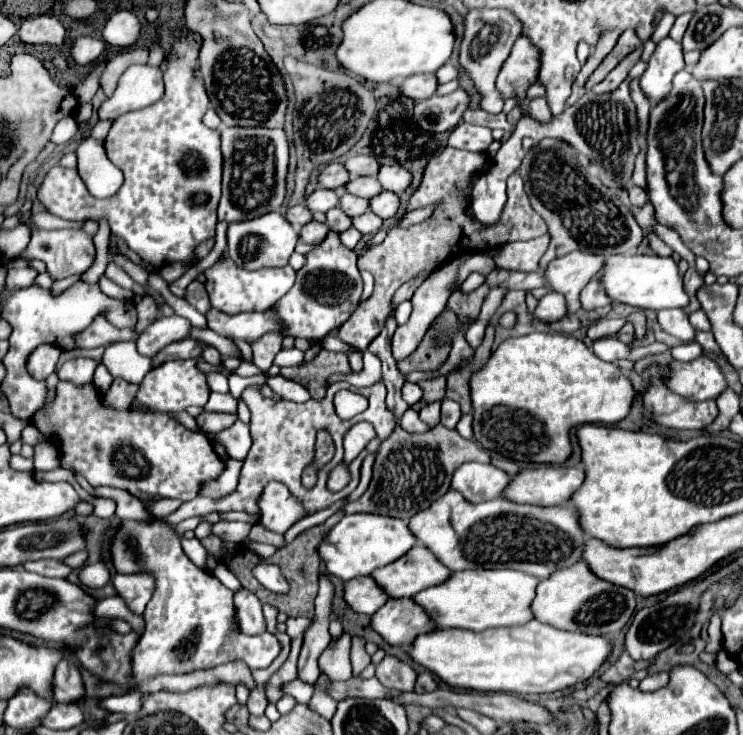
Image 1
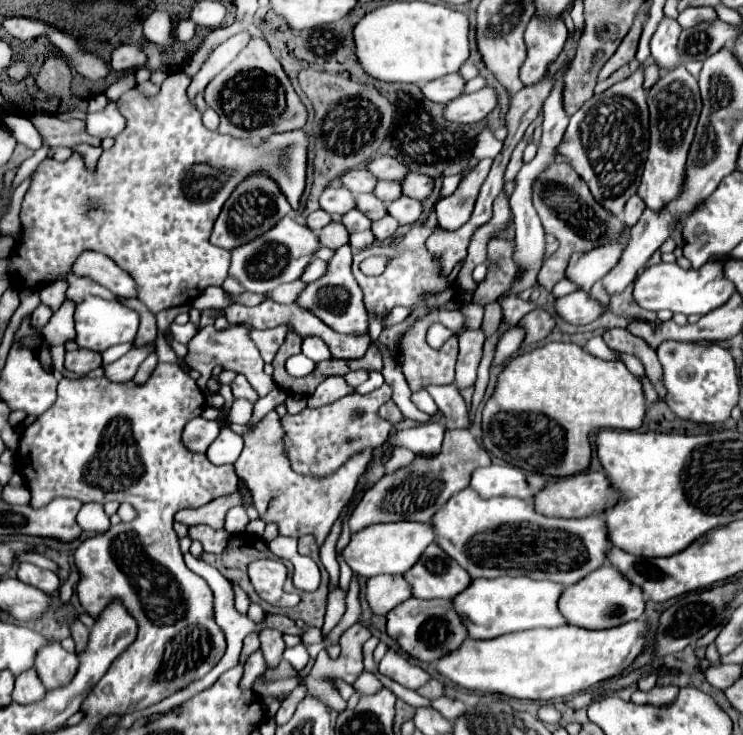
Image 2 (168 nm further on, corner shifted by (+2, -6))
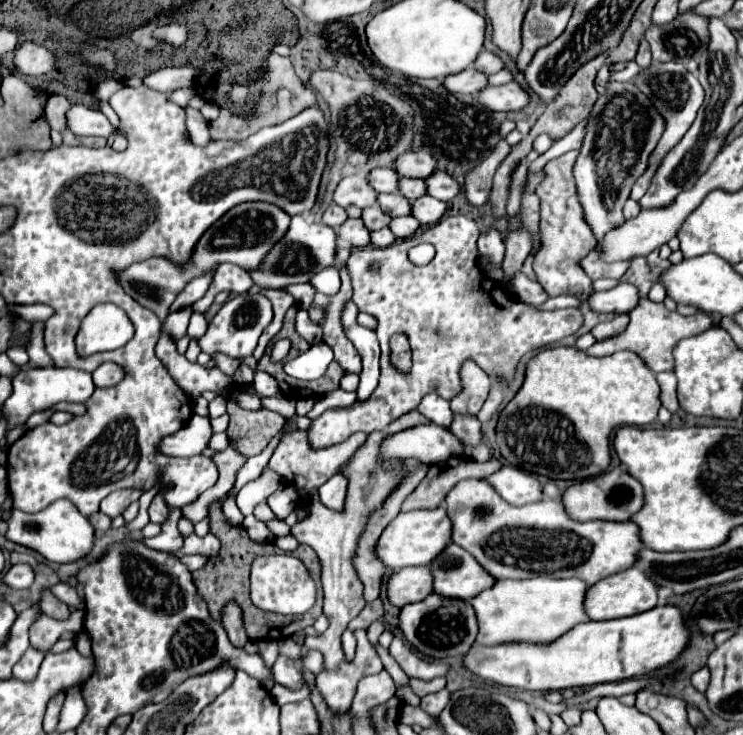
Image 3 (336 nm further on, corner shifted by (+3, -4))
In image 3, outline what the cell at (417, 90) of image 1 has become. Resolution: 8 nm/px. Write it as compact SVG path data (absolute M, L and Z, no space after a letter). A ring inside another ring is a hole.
M468 67L456 75L448 75L444 77L444 87L450 93L480 93L486 87L486 75L478 73L474 67Z

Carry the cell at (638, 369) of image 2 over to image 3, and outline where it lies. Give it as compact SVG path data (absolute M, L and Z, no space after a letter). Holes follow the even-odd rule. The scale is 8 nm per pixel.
M640 299L640 303L628 313L628 317L630 317L630 323L622 335L598 341L590 349L586 349L586 353L602 357L602 355L612 355L616 351L632 351L632 353L638 353L638 357L642 357L642 361L646 361L646 365L654 373L670 371L666 367L672 367L672 355L670 355L672 347L684 337L694 337L694 335L704 333L710 327L714 327L714 321L708 313L698 311L696 315L682 317L678 313L668 311L662 303L652 303L650 299Z

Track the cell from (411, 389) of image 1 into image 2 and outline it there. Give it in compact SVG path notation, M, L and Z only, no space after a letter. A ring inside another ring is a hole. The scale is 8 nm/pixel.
M417 391L413 393L413 403L423 411L423 413L429 413L429 415L435 415L437 413L437 407L435 407L435 401L431 399L431 395L427 391Z

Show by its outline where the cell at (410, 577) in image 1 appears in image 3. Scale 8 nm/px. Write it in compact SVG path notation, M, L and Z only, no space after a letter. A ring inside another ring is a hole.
M450 543L428 567L434 577L434 593L442 597L468 601L494 585L494 579L476 563L476 559L454 543Z

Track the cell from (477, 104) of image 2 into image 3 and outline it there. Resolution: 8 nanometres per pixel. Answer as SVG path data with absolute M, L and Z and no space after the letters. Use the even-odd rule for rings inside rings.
M510 81L500 87L484 87L478 103L490 111L518 111L528 103L528 95L516 81Z

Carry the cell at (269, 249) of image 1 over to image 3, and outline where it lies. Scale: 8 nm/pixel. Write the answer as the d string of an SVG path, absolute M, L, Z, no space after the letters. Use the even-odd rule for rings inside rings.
M294 215L290 221L290 227L286 231L286 237L270 249L266 255L266 261L250 271L250 277L254 285L262 289L282 289L294 283L308 283L310 277L318 271L322 271L328 265L334 265L334 251L336 251L336 233L322 225L320 221L308 221L302 215Z

